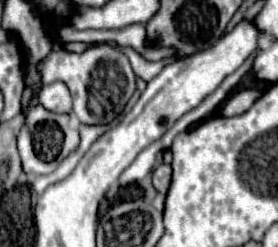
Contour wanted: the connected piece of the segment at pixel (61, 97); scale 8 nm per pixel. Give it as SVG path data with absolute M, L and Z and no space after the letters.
M63 82L43 86L39 92L39 102L51 112L71 112L71 94Z

